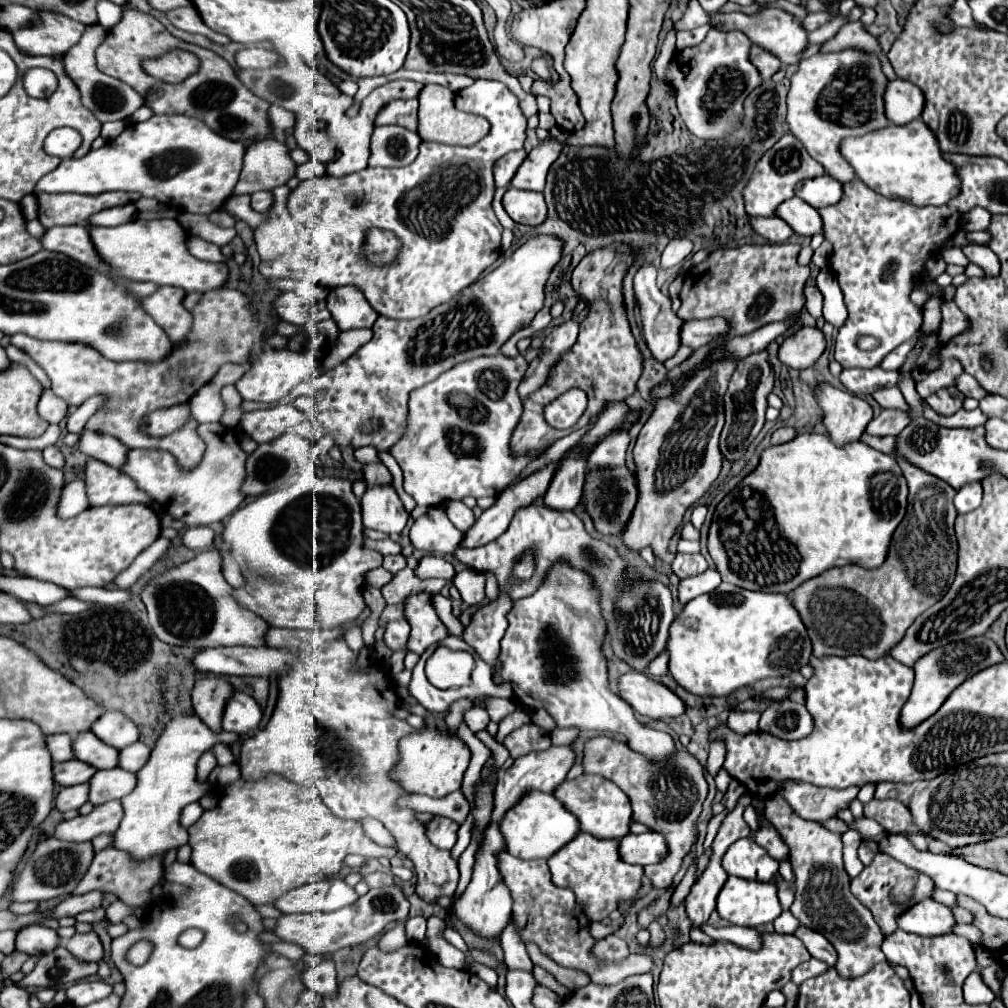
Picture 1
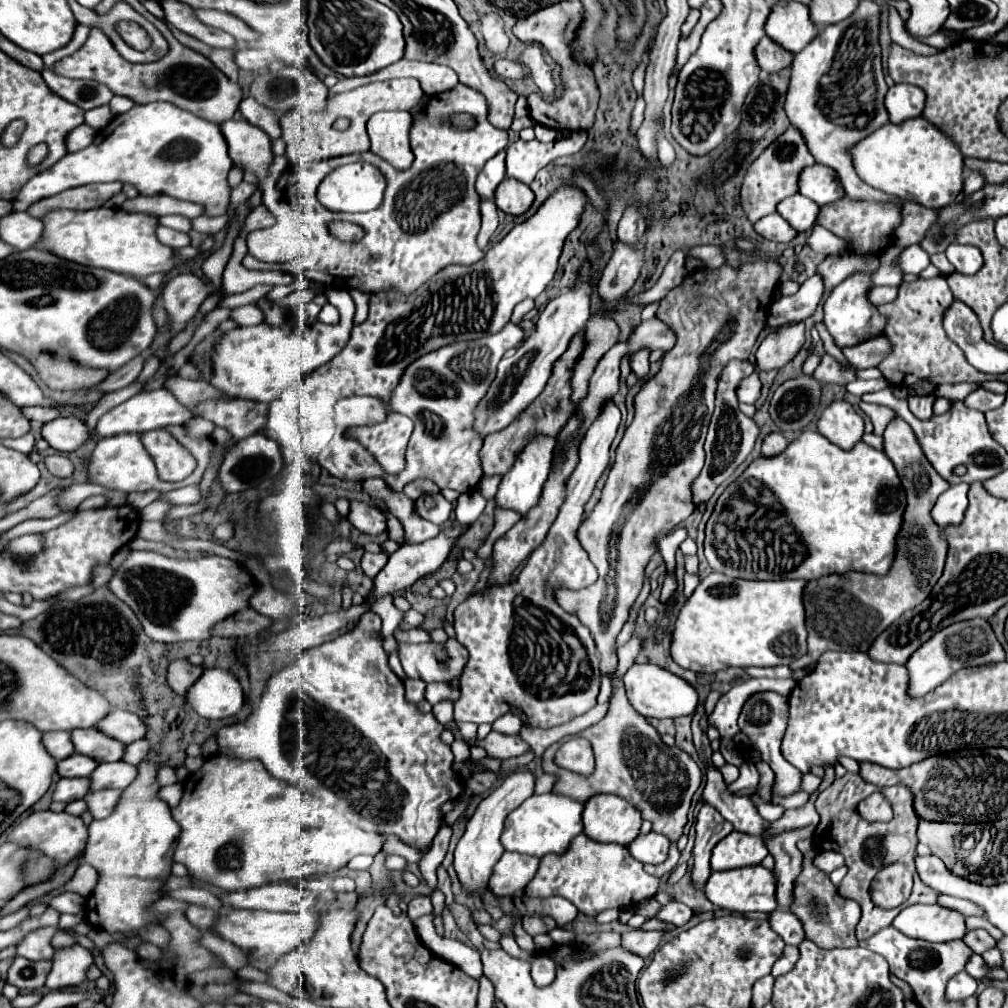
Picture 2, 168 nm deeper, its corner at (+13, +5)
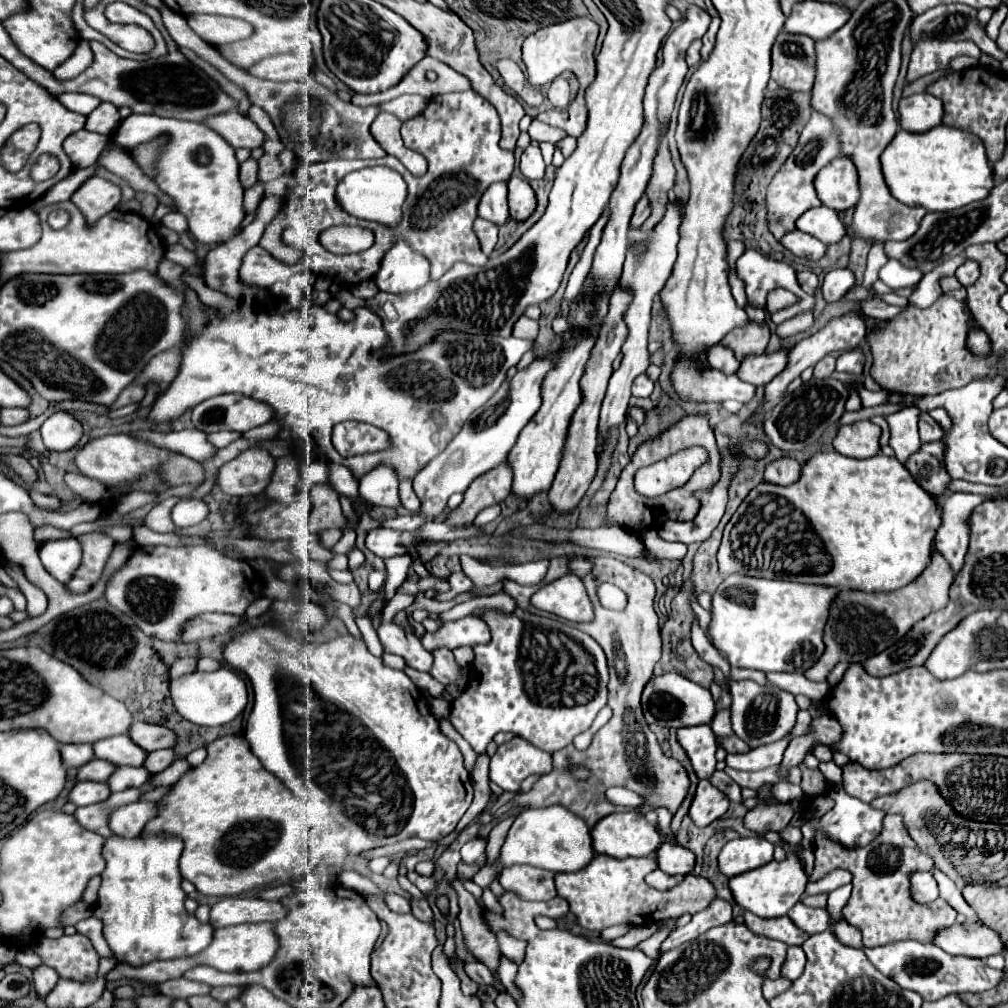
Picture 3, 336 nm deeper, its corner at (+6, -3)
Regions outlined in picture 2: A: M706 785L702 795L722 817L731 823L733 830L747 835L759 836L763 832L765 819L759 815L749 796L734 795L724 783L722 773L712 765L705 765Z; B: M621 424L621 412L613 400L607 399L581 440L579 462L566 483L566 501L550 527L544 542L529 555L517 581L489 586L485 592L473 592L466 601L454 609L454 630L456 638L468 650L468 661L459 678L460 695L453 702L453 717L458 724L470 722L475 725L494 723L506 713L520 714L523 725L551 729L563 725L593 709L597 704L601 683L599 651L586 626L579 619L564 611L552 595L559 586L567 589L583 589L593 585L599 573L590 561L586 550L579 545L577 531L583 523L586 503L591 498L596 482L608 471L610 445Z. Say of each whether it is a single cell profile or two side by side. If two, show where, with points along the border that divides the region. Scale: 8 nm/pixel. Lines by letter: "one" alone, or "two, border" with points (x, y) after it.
A: one
B: one

